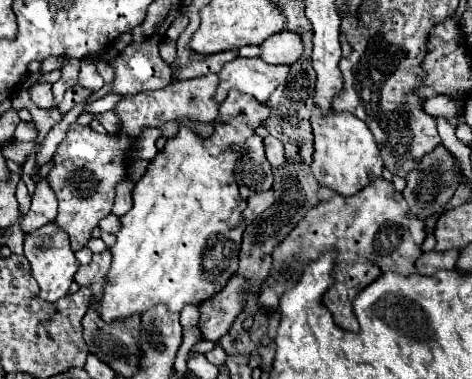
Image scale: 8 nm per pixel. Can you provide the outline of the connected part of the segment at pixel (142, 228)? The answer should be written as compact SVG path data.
M232 89L220 103L220 113L214 121L214 133L210 137L200 137L188 127L180 127L178 133L166 141L164 149L158 151L154 159L150 159L144 177L132 191L134 205L126 215L120 217L122 229L116 235L116 245L110 249L112 267L108 273L106 291L98 301L100 317L104 321L114 321L116 317L128 317L134 313L140 315L158 303L166 303L170 311L182 311L186 303L198 307L228 283L228 279L238 269L238 251L242 233L246 229L242 215L246 201L238 195L234 163L242 157L242 151L248 149L246 139L252 137L270 115L272 109L266 103Z

